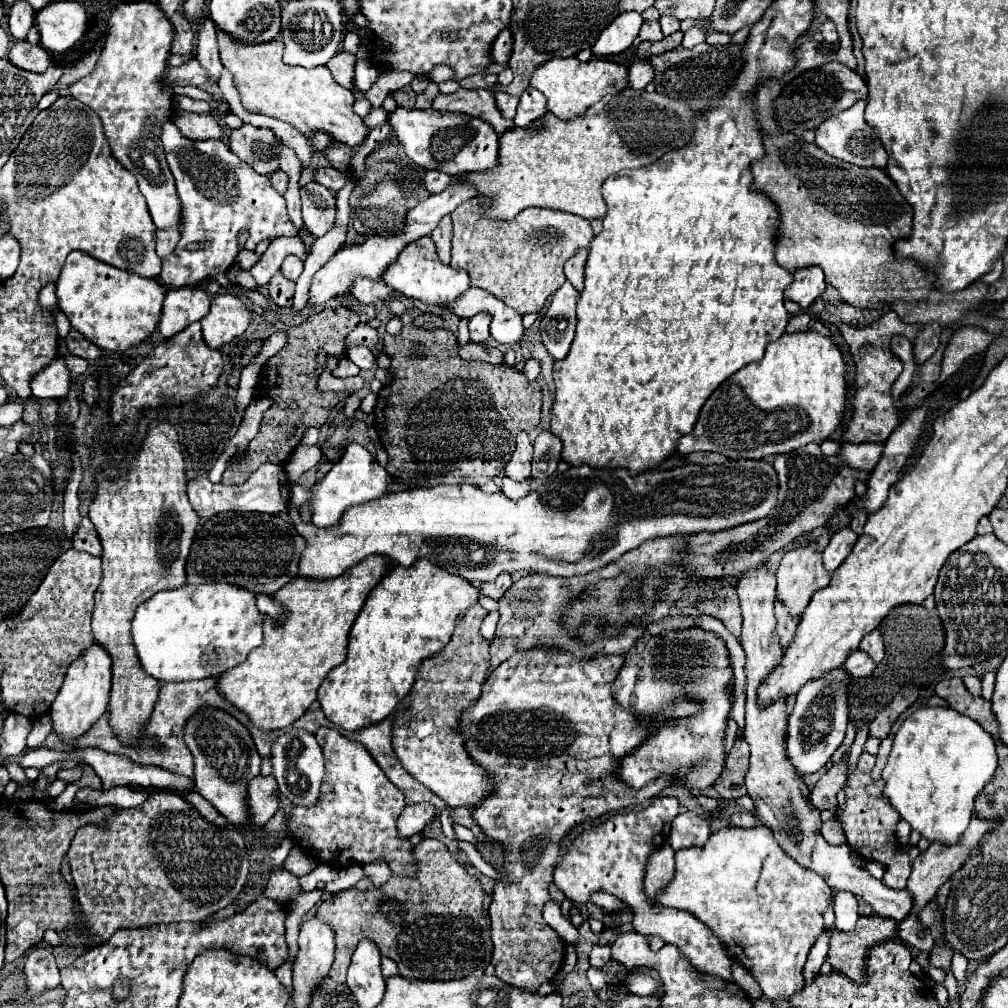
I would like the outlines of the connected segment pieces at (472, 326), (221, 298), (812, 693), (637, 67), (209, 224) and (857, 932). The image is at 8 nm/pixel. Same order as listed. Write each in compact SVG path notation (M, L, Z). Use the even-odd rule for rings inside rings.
M479 312L469 320L469 332L471 332L471 342L485 342L489 338L489 324L491 324L491 314Z
M215 294L211 300L211 312L201 320L203 340L209 348L221 348L233 338L241 336L251 320L247 306L233 294Z
M835 668L827 672L825 678L815 682L807 682L803 690L799 690L793 714L787 722L787 744L785 754L795 768L795 774L801 778L821 770L839 748L845 738L845 728L849 724L849 706L847 706L847 672L843 668Z
M635 62L629 66L629 86L643 90L653 80L653 66L649 62Z
M169 120L163 124L161 142L181 200L181 240L177 250L163 258L163 270L159 274L159 280L167 288L195 286L215 274L225 274L241 252L241 230L249 232L247 250L255 250L263 238L299 234L287 216L285 198L271 186L269 176L251 170L251 166L239 160L223 140L191 142L189 138L183 138L173 120ZM199 242L205 242L207 246L193 248Z
M861 916L855 930L837 934L831 930L831 950L827 962L849 980L861 984L865 980L865 960L875 944L897 938L897 922L881 916Z

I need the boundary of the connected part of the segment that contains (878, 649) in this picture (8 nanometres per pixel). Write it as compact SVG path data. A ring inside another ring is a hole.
M873 630L871 634L867 634L863 640L861 640L861 646L859 646L865 654L869 654L875 662L881 662L883 660L883 636L879 634L879 630Z

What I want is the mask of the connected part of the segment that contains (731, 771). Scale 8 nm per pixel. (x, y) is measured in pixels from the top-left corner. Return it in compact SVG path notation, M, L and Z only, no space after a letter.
M743 738L735 740L735 746L731 748L729 756L725 758L723 774L717 778L717 784L713 786L721 798L725 800L737 800L745 796L745 772L749 766L749 746Z

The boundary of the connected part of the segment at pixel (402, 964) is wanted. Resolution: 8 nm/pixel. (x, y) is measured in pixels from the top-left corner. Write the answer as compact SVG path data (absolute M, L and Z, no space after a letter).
M423 838L421 844L415 846L415 860L419 860L419 874L415 878L395 878L395 874L391 874L389 882L381 888L375 888L369 878L361 878L357 886L333 894L317 908L317 918L329 924L335 932L335 962L329 970L329 976L335 982L345 984L347 966L361 938L375 942L381 956L391 958L399 966L399 976L409 980L457 980L465 976L481 976L489 966L493 952L487 912L491 894L483 890L481 882L475 880L439 840Z

